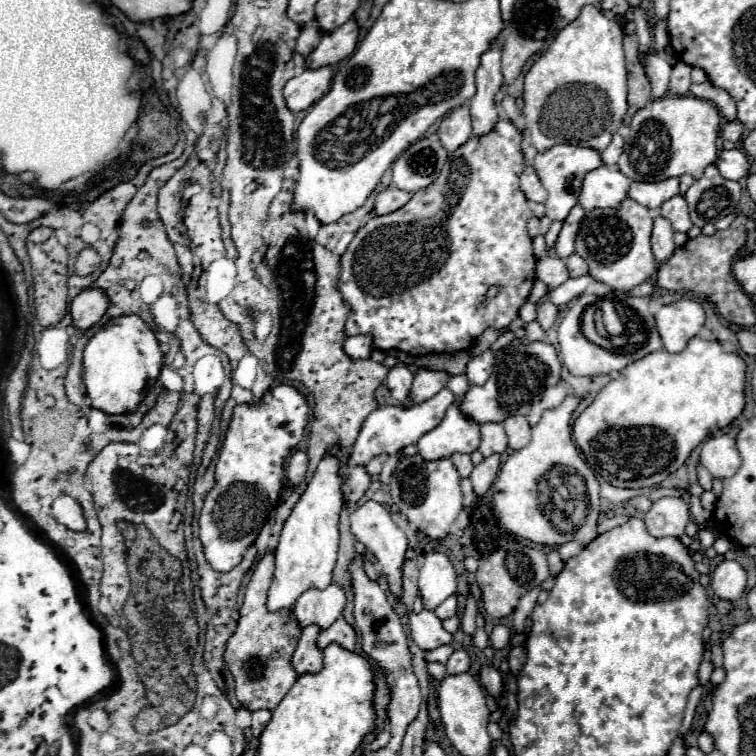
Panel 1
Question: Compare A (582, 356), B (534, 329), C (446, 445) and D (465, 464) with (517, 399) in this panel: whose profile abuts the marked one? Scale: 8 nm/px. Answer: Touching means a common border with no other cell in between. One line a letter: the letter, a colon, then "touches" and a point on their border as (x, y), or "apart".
A: touches (560, 358)
B: touches (539, 340)
C: touches (465, 415)
D: apart

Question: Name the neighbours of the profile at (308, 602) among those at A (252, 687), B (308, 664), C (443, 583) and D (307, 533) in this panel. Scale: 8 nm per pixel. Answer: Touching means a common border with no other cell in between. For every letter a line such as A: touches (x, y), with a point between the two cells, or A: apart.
A: touches (296, 618)
B: touches (312, 624)
C: apart
D: touches (310, 588)

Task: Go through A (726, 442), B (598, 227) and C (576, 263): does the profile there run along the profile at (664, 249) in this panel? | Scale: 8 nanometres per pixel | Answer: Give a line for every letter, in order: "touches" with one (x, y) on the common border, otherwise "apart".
A: apart
B: touches (650, 241)
C: apart

